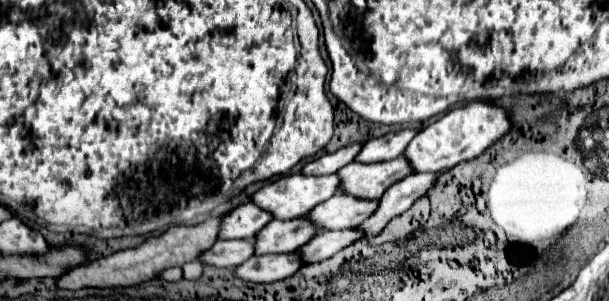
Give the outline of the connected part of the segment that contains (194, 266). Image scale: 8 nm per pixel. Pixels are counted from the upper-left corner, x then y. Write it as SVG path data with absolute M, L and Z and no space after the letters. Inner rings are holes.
M190 261L182 269L184 269L184 277L190 281L198 281L202 277L202 265L198 261Z

